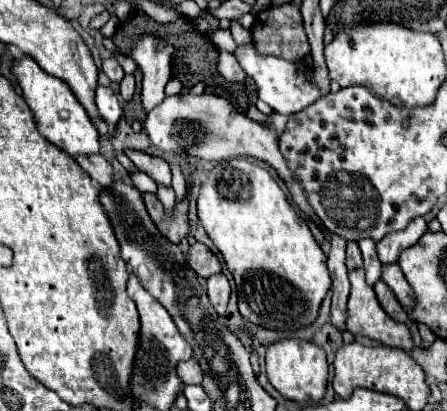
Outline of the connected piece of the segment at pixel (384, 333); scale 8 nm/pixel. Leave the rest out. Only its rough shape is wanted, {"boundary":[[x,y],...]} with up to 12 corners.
{"boundary":[[352,270],[348,330],[412,352],[408,326],[390,318]]}

